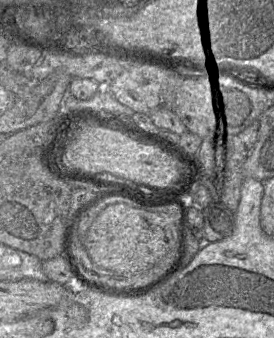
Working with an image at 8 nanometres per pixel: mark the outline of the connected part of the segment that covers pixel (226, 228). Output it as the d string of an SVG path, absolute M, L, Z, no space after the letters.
M212 202L201 211L203 216L203 237L202 240L199 241L204 241L205 243L213 243L213 242L224 240L232 235L235 226L234 211L230 210L222 202Z

